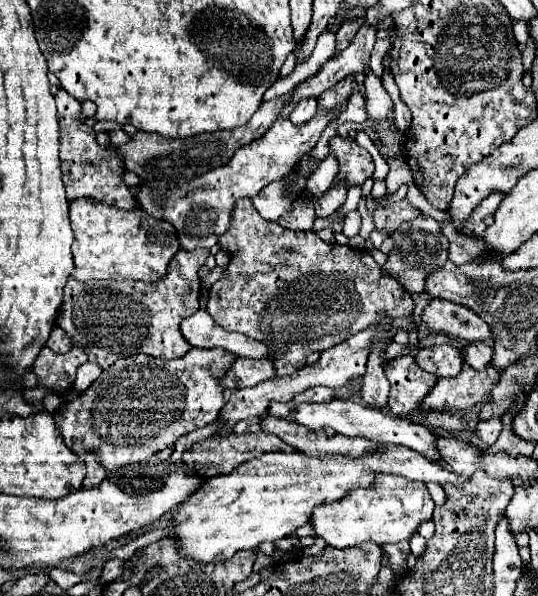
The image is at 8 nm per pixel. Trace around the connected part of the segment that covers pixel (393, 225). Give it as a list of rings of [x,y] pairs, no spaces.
[[[387,192],[385,196],[375,198],[373,200],[375,208],[369,212],[375,222],[375,230],[387,230],[389,234],[395,232],[403,222],[411,222],[411,218],[421,214],[421,210],[415,208],[407,198],[393,202],[391,196],[393,194]]]

